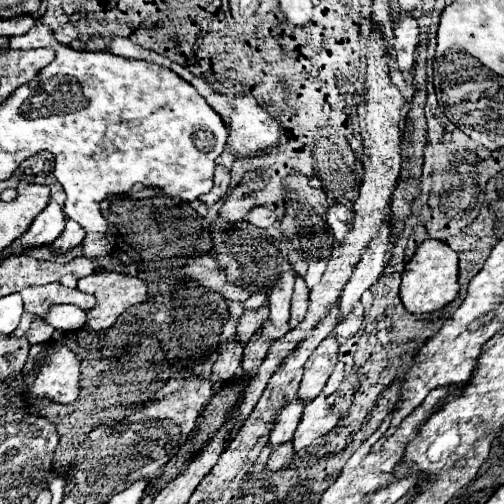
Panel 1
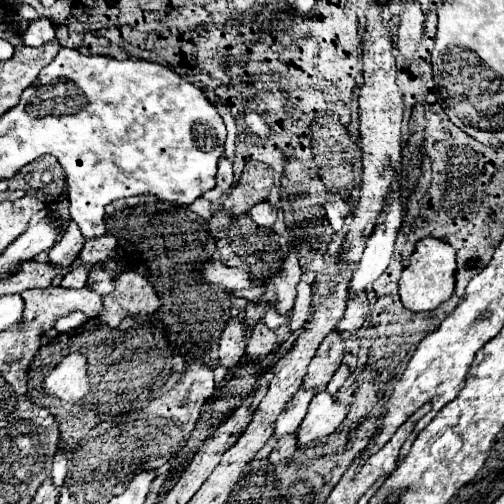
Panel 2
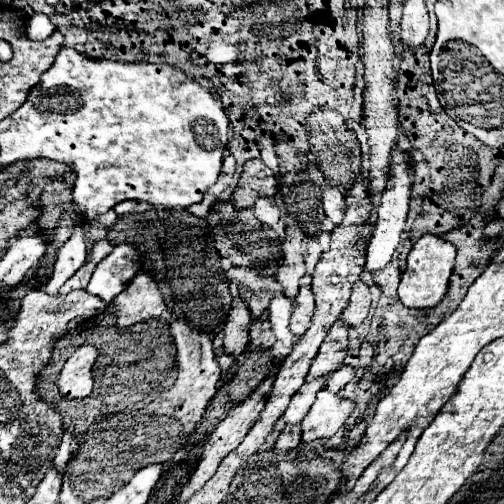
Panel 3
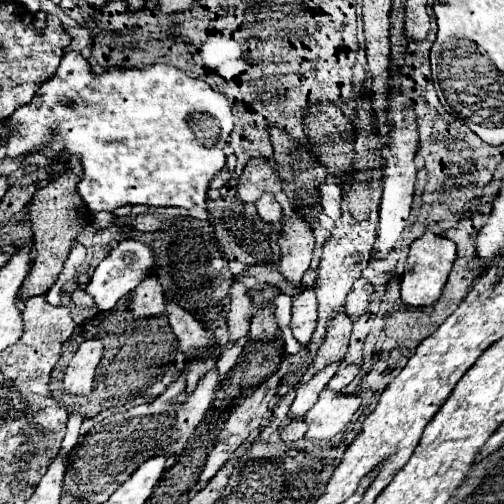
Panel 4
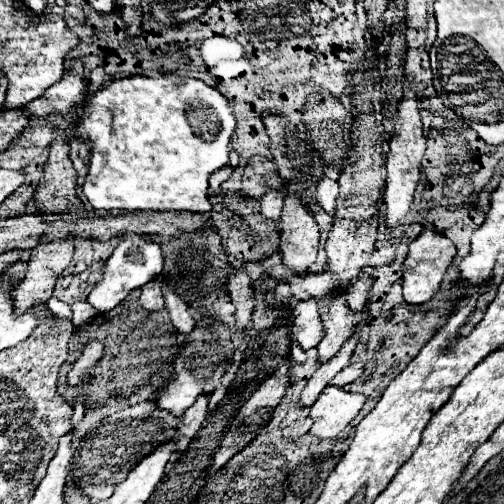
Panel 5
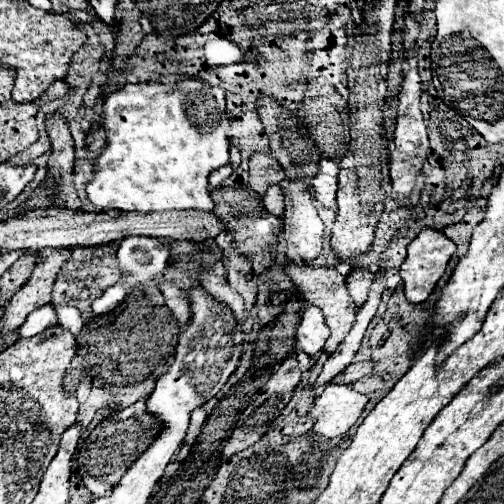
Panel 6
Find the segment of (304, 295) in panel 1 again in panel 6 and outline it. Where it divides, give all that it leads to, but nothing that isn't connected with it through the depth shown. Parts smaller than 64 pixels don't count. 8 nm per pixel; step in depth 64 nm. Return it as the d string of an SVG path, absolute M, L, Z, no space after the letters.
M304 306L300 310L300 322L298 322L298 328L296 328L298 348L312 356L318 350L322 350L328 336L330 336L330 330L324 324L324 316L322 316L320 308Z

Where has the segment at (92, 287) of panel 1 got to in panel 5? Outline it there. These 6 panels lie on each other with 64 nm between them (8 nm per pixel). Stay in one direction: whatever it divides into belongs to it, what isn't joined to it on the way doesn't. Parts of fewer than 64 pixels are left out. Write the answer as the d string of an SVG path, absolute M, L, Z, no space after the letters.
M150 280L140 288L140 306L146 312L156 312L164 308L164 296L162 296L162 284L158 280Z

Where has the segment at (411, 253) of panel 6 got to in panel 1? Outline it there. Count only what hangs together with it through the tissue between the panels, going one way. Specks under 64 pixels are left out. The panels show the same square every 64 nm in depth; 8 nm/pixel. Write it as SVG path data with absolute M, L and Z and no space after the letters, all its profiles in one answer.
M424 240L414 258L404 266L400 298L408 312L428 314L444 308L458 296L458 256L456 252L440 240Z

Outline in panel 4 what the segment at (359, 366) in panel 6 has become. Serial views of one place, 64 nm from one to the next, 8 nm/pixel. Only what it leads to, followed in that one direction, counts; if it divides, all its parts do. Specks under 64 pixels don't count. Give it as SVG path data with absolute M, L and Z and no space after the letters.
M346 366L340 372L336 372L336 376L332 376L332 380L328 382L328 388L336 390L336 392L344 392L344 388L354 380L356 374L358 374L356 366Z

